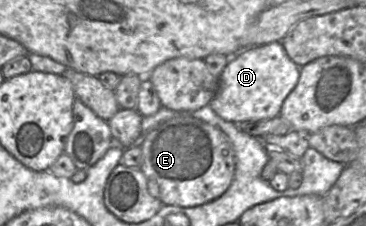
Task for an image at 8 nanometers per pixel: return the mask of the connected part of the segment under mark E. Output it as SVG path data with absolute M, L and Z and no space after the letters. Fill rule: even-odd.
M181 112L156 125L141 145L140 170L149 181L156 182L159 200L165 205L196 207L220 197L231 185L235 174L235 153L229 136L219 127L195 118L189 112Z

